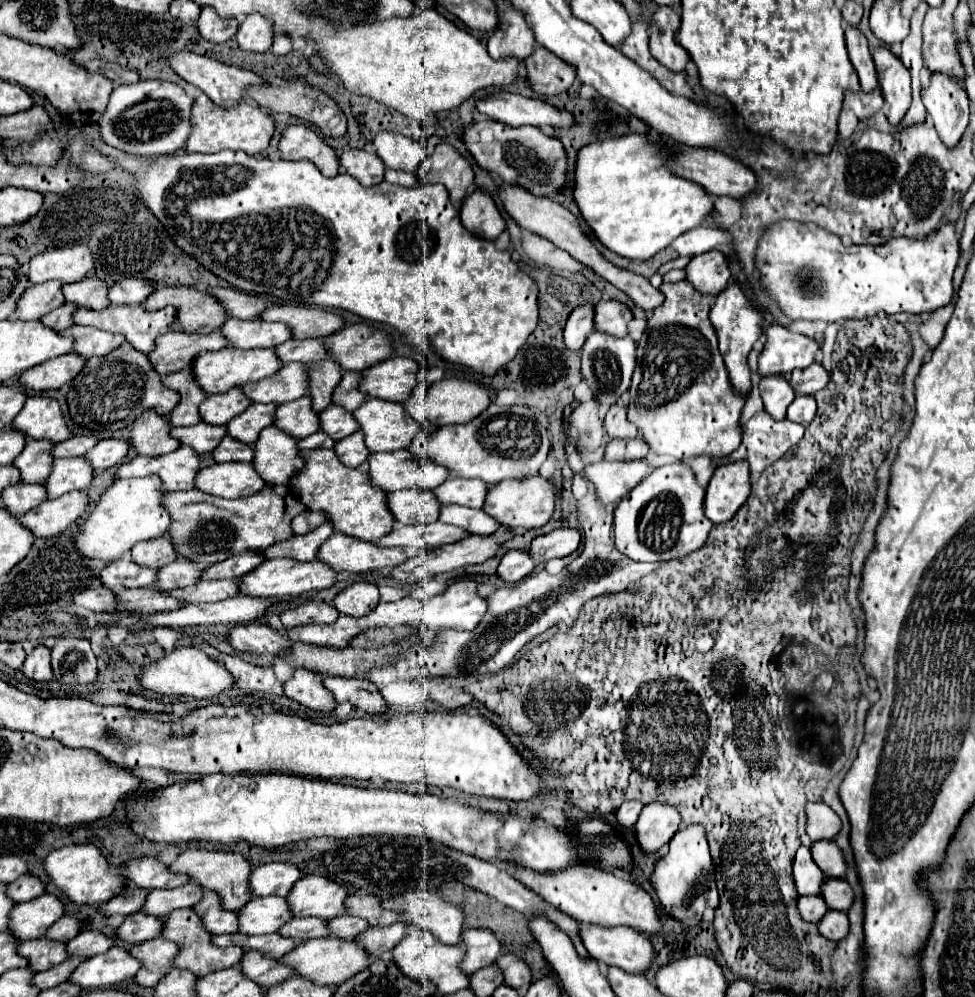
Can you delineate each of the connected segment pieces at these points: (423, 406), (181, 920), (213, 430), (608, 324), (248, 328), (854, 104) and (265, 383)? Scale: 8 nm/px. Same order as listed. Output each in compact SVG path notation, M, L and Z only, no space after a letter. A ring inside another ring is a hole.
M442 379L436 381L432 385L428 385L426 389L416 389L414 395L404 401L406 411L418 419L422 425L432 423L434 427L442 427L442 425L452 425L452 423L466 423L476 419L480 413L484 413L484 409L488 409L490 405L490 391L484 385L466 381L466 379Z
M178 909L176 913L170 913L166 917L162 937L180 945L180 955L176 957L174 967L178 967L178 969L190 969L192 973L196 973L200 977L204 973L212 973L212 971L234 967L234 965L238 965L242 961L242 955L244 955L242 947L228 947L228 949L214 947L212 945L212 933L208 933L204 929L202 917L194 909Z
M198 423L190 427L174 427L172 437L180 439L184 445L190 445L196 449L196 453L210 453L218 447L218 443L228 435L226 425L210 425L210 423Z
M600 301L596 305L596 317L594 317L594 327L606 333L612 333L616 337L626 337L628 335L628 323L634 319L632 311L628 305L620 301Z
M230 317L220 331L228 337L230 345L240 349L256 349L256 347L276 347L292 337L292 329L286 323L270 323L270 321L242 321Z
M874 89L870 93L864 91L846 91L844 95L844 107L852 109L858 119L868 119L876 111L880 111L884 105L880 89Z
M284 365L272 377L246 383L242 389L256 403L282 405L306 395L310 389L308 383L310 383L308 365Z

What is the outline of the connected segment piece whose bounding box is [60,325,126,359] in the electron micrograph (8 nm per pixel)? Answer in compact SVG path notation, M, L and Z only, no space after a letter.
M72 325L64 329L60 335L72 335L74 337L74 351L82 355L84 359L92 355L104 355L120 347L126 337L122 333L110 333L98 327L86 327L86 325Z

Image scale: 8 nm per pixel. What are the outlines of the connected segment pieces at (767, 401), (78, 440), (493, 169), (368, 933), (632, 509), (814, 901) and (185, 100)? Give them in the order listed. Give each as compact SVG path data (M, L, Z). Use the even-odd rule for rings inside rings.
M770 375L770 377L762 377L760 395L764 399L764 409L772 417L784 419L788 405L796 397L796 391L792 389L792 385L784 375Z
M76 435L66 439L64 443L58 443L54 449L54 457L76 457L88 453L98 443L98 437L94 435Z
M480 121L464 131L464 143L476 163L492 177L508 185L520 185L532 195L552 197L554 191L560 193L566 185L566 151L556 137L544 135L538 127L508 127L498 121Z
M398 921L388 927L370 927L360 937L356 937L356 941L360 945L364 945L364 949L372 957L378 957L384 951L394 949L402 941L404 935L406 935L406 925L402 921Z
M682 461L654 469L614 509L616 549L634 561L682 559L706 543L712 527L714 523L708 517L704 517L704 487L698 483L692 469Z
M822 895L800 897L798 899L798 909L800 909L800 915L804 915L804 921L812 921L812 923L818 923L830 911L830 907L826 905Z
M138 81L134 85L118 85L112 95L104 117L98 121L102 139L130 155L172 155L184 147L192 133L192 105L190 97L180 85L168 81Z

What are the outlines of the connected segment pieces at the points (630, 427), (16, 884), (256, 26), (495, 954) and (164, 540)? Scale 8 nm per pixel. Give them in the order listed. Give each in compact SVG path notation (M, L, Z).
M612 405L606 413L606 419L604 419L604 429L606 433L614 439L614 437L620 437L620 439L630 439L630 437L636 437L638 435L638 427L634 423L628 421L626 417L628 409L622 407L622 405Z
M24 875L24 877L20 877L8 885L8 895L16 903L40 897L44 891L46 891L46 885L36 875Z
M250 13L240 23L238 33L236 33L236 41L246 51L264 53L272 45L272 33L274 33L272 21L268 17L262 17L260 13Z
M466 929L462 945L468 947L468 955L464 955L464 969L468 973L494 965L502 953L502 943L490 929Z
M162 535L158 539L138 541L132 547L132 559L144 567L160 569L160 567L176 561L176 545L172 543L172 537L168 537L168 535Z

